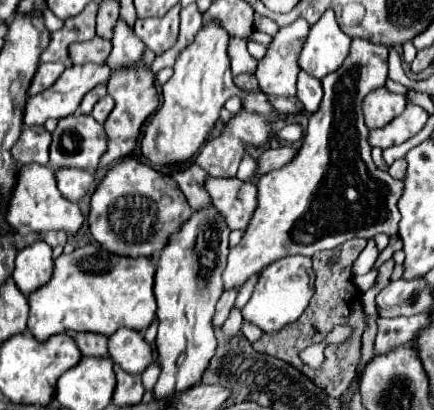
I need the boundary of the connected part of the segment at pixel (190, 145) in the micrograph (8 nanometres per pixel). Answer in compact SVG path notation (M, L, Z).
M210 21L194 35L192 43L180 51L174 63L174 75L166 85L162 85L164 103L146 125L142 137L142 153L152 163L170 165L196 155L202 143L208 139L210 129L220 115L220 109L230 97L244 99L246 107L250 107L252 111L270 111L270 103L266 103L264 95L238 95L238 87L234 87L230 69L228 43L230 35L222 27L222 23Z

